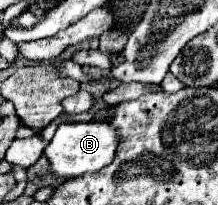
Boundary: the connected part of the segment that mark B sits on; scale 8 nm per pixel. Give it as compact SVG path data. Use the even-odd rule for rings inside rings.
M62 123L58 125L52 141L44 149L44 155L48 157L50 171L54 177L80 177L86 173L100 171L114 159L114 151L118 145L118 135L114 127L108 123Z

